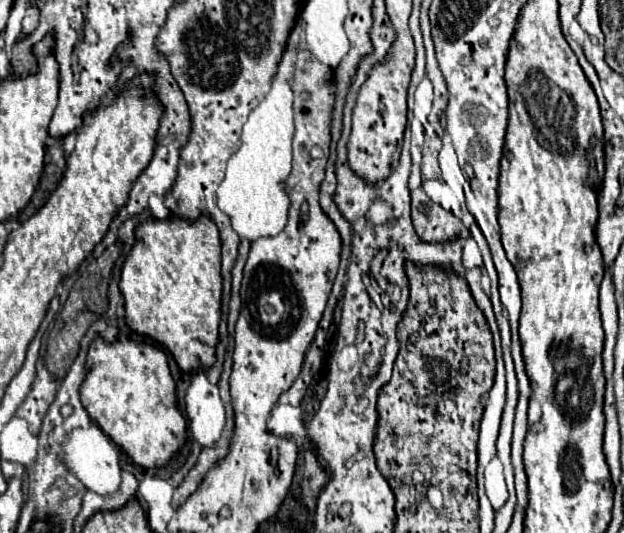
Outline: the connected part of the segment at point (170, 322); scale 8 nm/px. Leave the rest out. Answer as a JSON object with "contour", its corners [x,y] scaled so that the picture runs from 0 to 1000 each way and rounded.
{"contour":[[[276,405],[272,413],[237,413],[237,417],[228,417],[221,428],[218,428],[218,462],[208,469],[202,492],[199,492],[199,503],[196,503],[196,525],[192,525],[192,548],[199,555],[199,567],[202,567],[202,608],[224,630],[237,630],[244,634],[247,642],[253,642],[256,649],[263,649],[282,675],[282,683],[295,694],[295,698],[330,698],[333,690],[340,690],[346,683],[346,649],[349,649],[349,612],[353,612],[353,600],[356,600],[356,518],[353,518],[353,465],[356,465],[356,454],[353,454],[353,443],[349,443],[349,428],[346,420],[324,405],[317,409],[314,417],[298,417],[285,405]]]}

